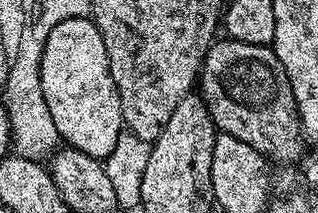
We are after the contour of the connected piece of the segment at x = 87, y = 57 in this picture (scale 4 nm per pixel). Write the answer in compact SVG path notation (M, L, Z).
M89 16L64 19L64 23L56 23L56 27L52 27L42 52L40 87L44 91L44 103L48 103L48 115L52 115L52 123L56 123L59 138L85 155L106 158L116 145L118 136L124 132L122 108L108 63L108 51L104 51L104 39Z

